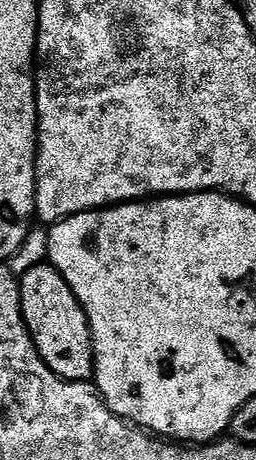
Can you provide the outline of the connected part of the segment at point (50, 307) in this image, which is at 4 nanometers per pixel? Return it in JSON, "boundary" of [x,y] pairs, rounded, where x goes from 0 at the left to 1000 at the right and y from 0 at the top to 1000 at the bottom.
{"boundary":[[[199,574],[121,580],[74,604],[82,683],[113,713],[121,737],[152,772],[250,828],[348,828],[363,820],[363,739],[340,685],[293,650],[293,633],[262,624],[262,607]]]}

